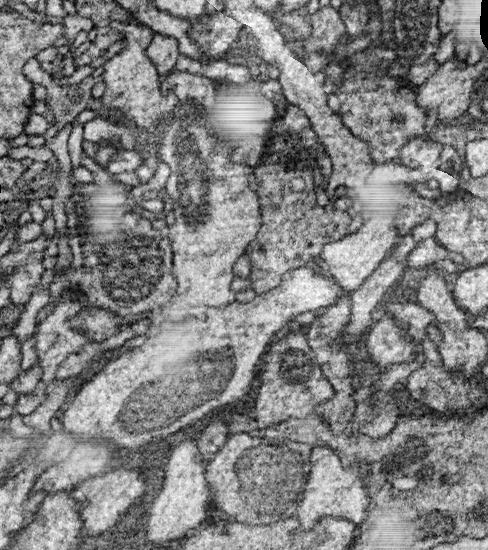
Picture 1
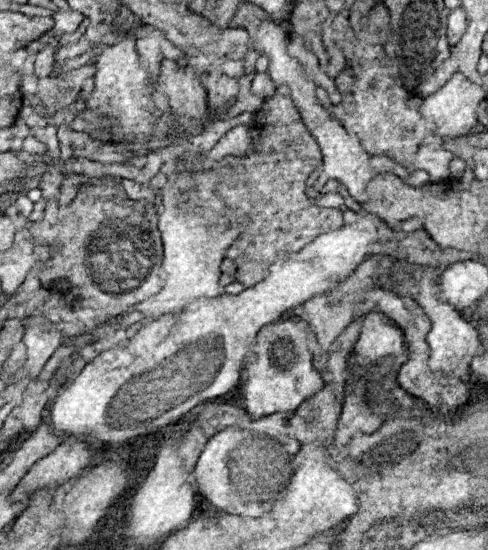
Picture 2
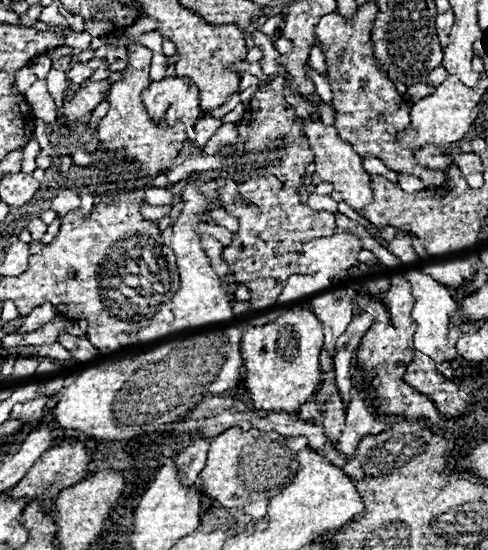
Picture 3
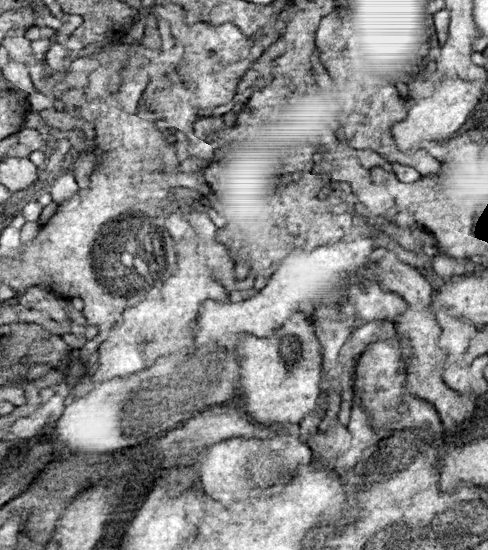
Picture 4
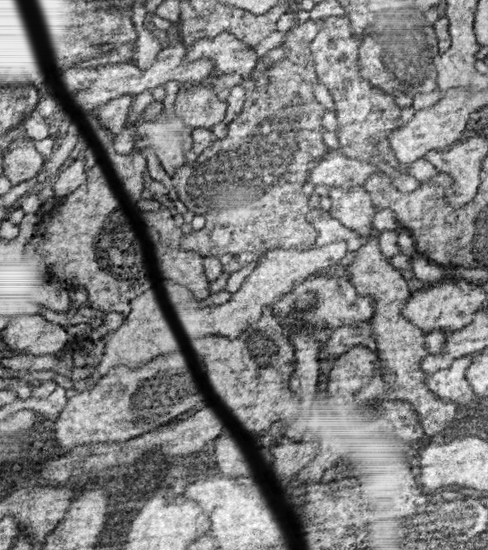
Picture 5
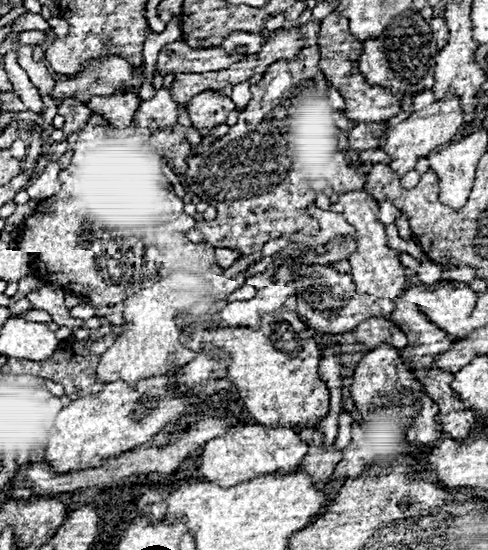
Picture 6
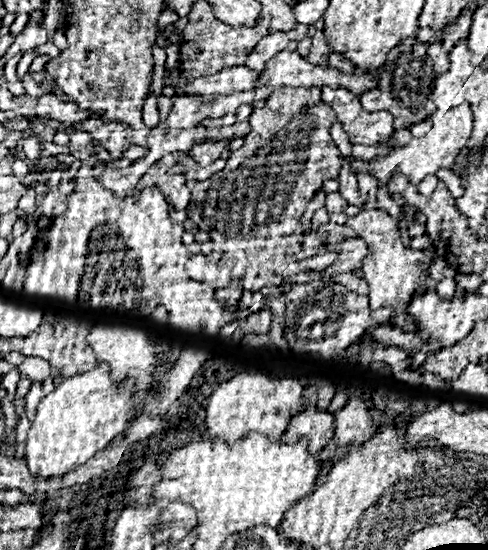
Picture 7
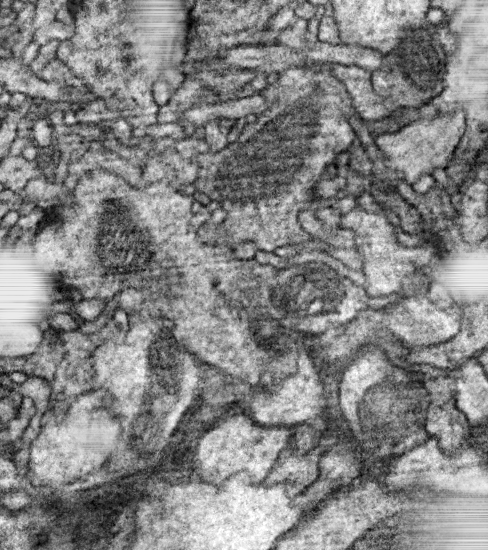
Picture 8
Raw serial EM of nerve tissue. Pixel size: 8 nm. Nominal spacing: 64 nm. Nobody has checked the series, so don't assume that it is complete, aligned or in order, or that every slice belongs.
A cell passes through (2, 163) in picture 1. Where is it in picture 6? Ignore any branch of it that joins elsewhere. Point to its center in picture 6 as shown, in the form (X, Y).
(0, 169)

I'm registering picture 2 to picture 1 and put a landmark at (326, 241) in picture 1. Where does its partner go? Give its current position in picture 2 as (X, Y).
(316, 233)

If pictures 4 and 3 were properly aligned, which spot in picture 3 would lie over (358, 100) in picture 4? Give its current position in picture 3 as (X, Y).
(359, 103)

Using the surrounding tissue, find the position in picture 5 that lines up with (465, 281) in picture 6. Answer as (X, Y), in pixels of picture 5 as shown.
(465, 286)

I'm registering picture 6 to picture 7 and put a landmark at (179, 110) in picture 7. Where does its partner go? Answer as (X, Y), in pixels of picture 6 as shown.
(179, 85)

